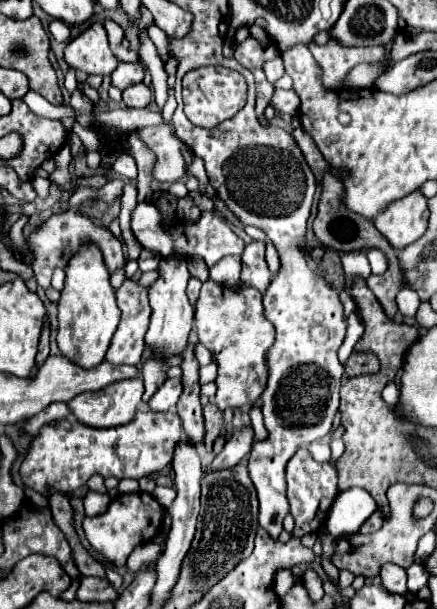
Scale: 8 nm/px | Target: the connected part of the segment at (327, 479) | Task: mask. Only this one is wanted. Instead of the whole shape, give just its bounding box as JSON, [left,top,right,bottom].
[286,448,338,538]

